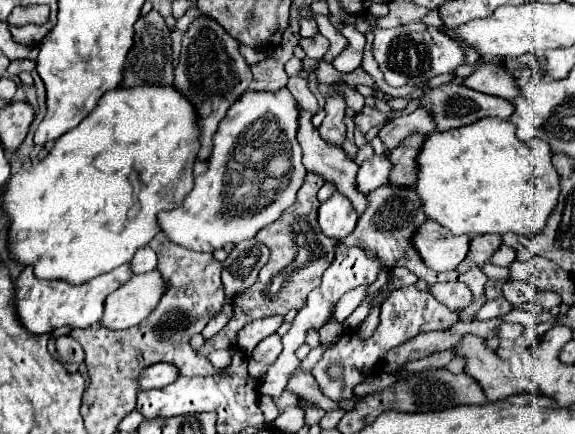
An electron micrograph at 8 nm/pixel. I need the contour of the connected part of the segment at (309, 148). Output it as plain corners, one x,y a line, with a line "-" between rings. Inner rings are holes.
299,108
299,132
297,132
297,140
303,148
303,166
307,168
307,172
315,172
315,174
321,174
327,182
333,182
337,186
337,190
341,194
345,194
351,202
353,202
353,208
357,210
357,214
361,214
367,206
367,198
365,194
361,194
355,186
355,174
357,174
357,164
343,152
343,148
337,148
337,146
331,146
327,144
319,132
315,130
315,126
311,124
311,112
303,112
303,108

